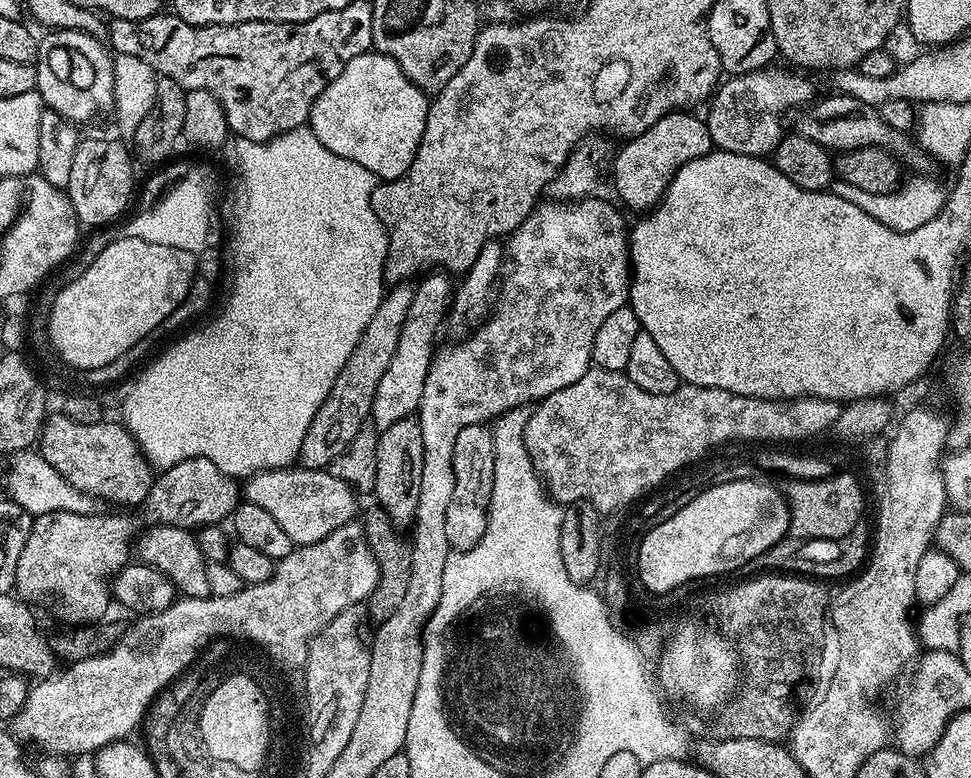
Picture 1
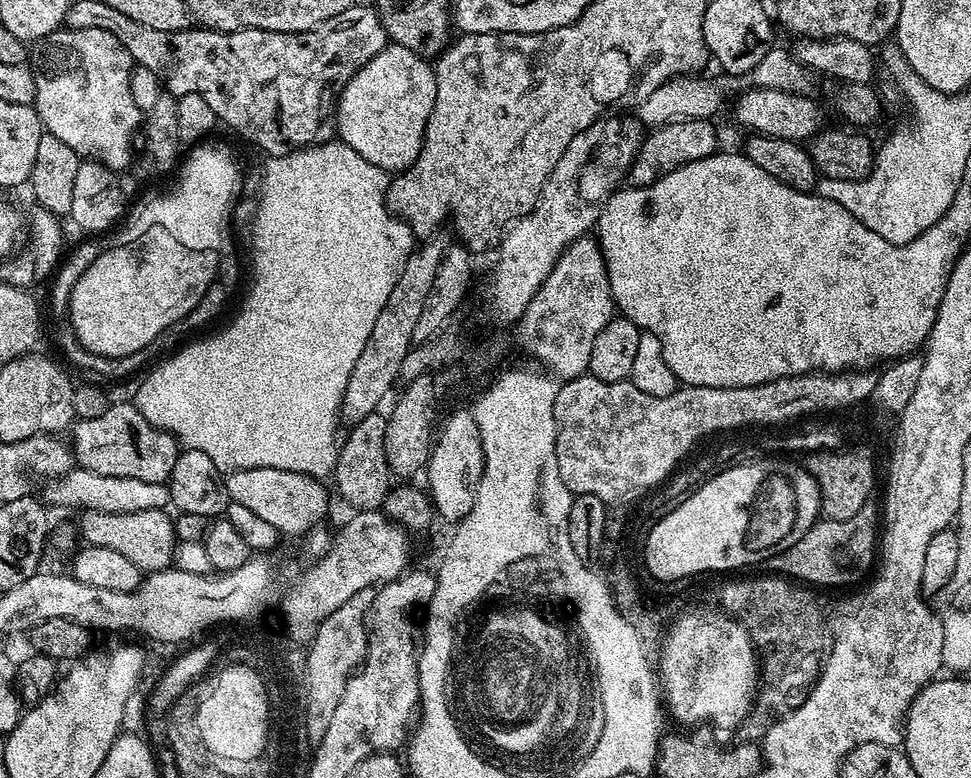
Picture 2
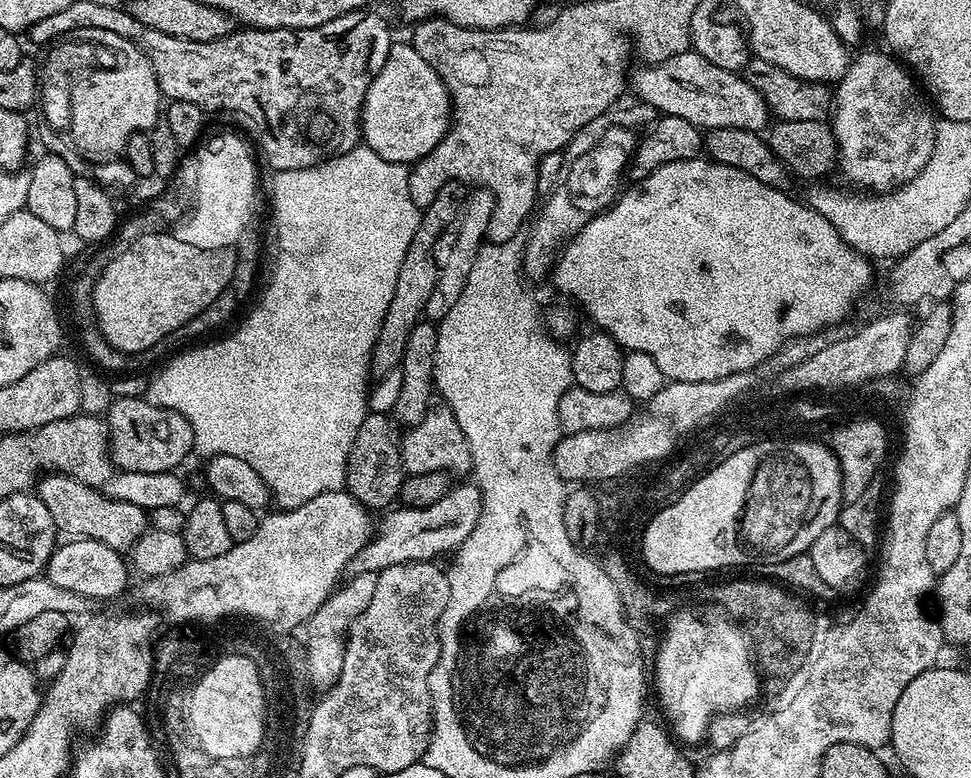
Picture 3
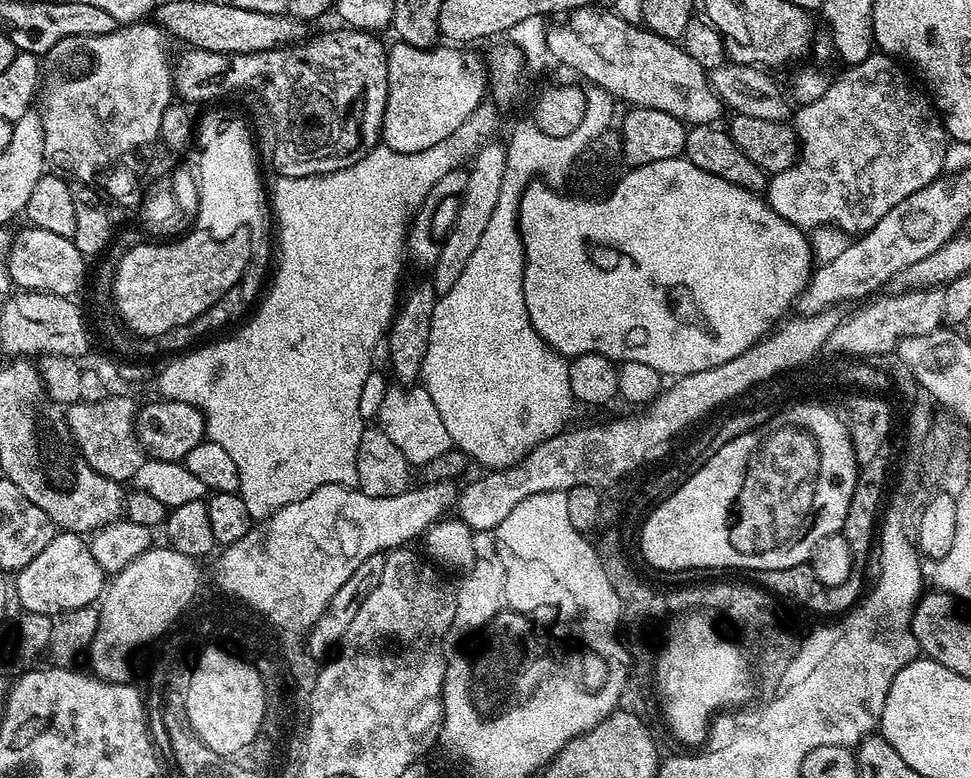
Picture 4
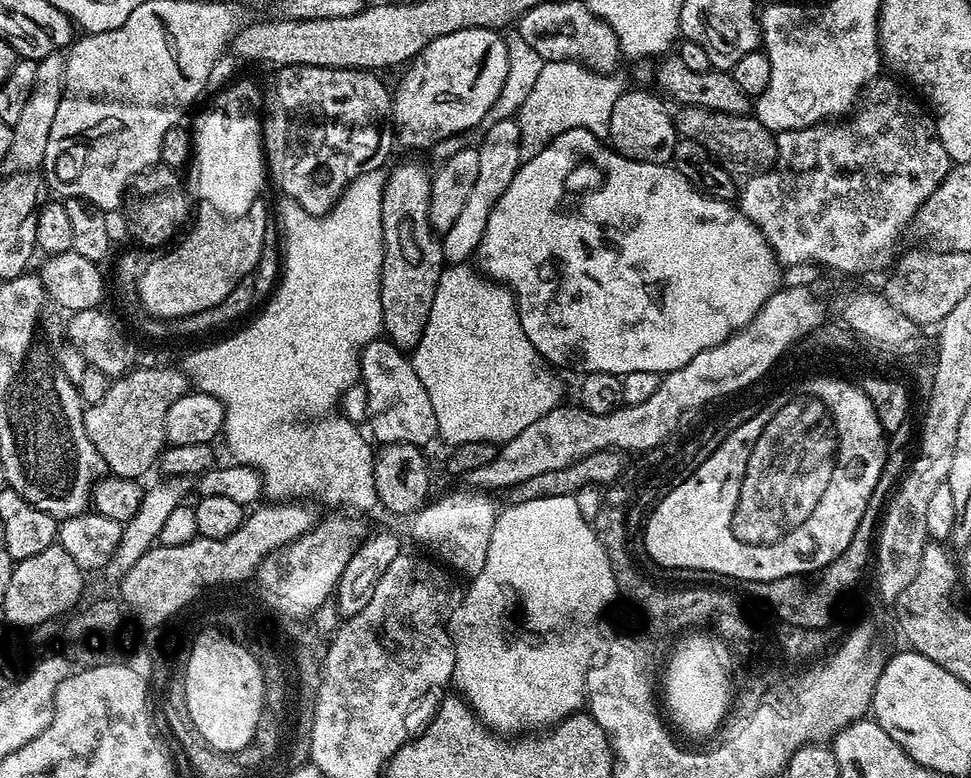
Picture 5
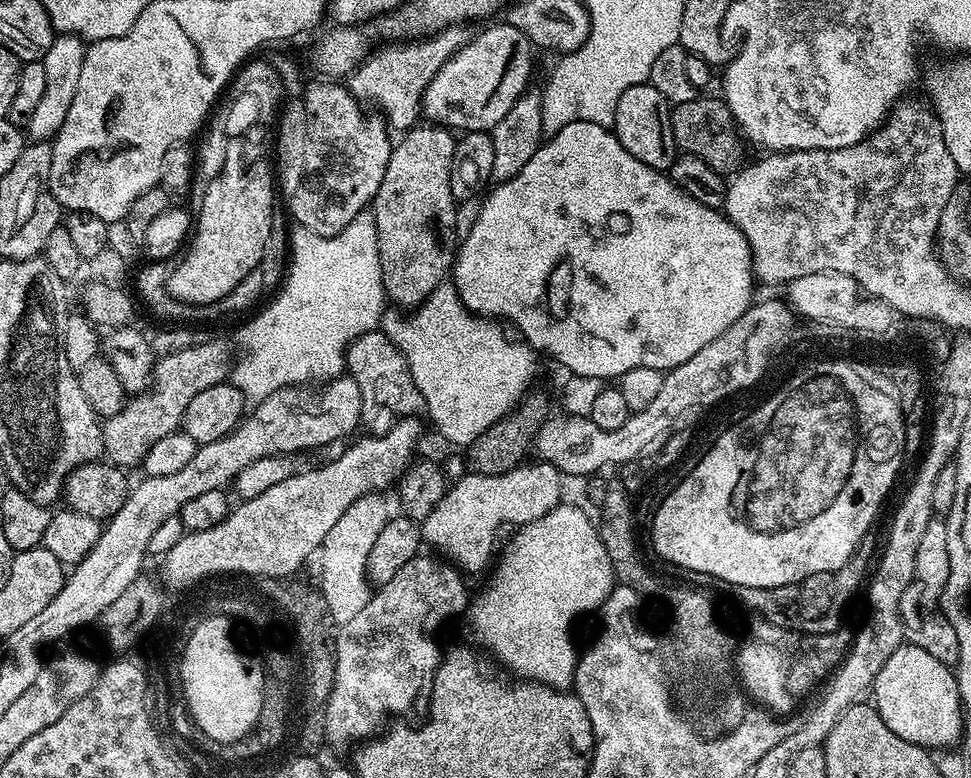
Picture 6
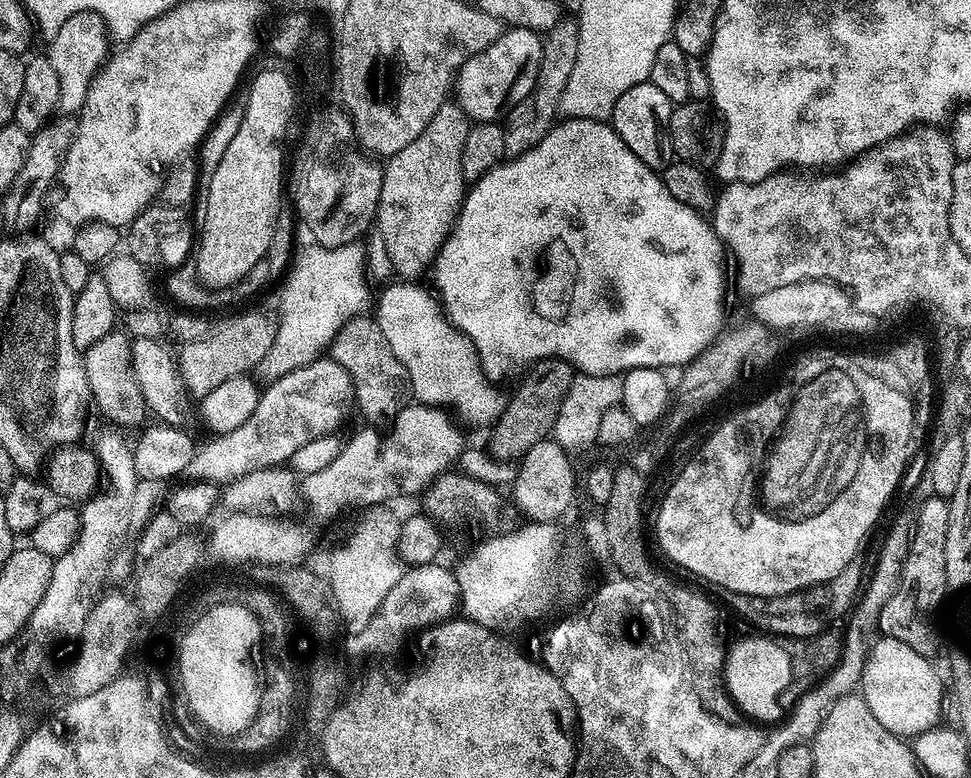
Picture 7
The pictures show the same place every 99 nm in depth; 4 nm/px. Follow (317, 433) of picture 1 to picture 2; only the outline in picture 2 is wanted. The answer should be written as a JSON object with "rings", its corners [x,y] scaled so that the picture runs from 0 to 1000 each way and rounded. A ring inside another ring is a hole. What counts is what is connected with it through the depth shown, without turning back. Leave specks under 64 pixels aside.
{"rings":[[[453,301],[438,307],[434,316],[425,317],[418,332],[418,342],[414,342],[414,352],[410,352],[410,364],[402,377],[398,393],[393,393],[393,404],[385,414],[385,424],[381,424],[381,434],[373,450],[373,456],[365,469],[360,481],[360,491],[356,491],[356,506],[350,518],[350,533],[359,546],[367,545],[377,532],[388,528],[392,523],[395,508],[412,487],[414,465],[426,446],[426,423],[430,419],[430,407],[435,405],[435,388],[439,388],[439,378],[443,378],[443,368],[447,368],[447,352],[451,352],[451,337],[458,319],[453,315]]]}

